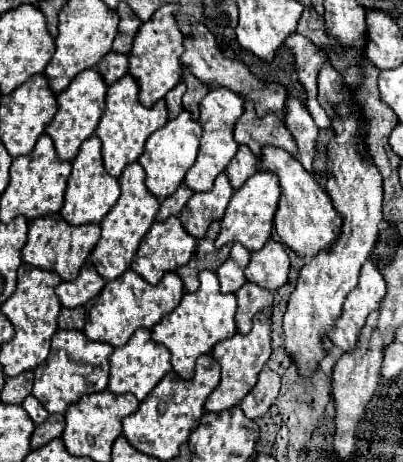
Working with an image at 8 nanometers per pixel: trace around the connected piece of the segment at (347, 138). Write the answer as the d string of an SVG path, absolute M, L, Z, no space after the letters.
M344 103L338 107L340 121L332 121L336 137L328 145L328 181L326 189L334 203L334 209L342 217L342 235L332 247L312 257L300 271L298 285L288 299L288 309L284 313L284 349L290 361L296 365L298 375L308 379L318 369L318 361L326 357L324 335L334 329L334 321L340 317L346 295L358 285L358 275L362 265L370 259L372 247L376 245L378 225L382 217L382 181L374 163L360 157L356 147L356 133L360 121L352 115Z

